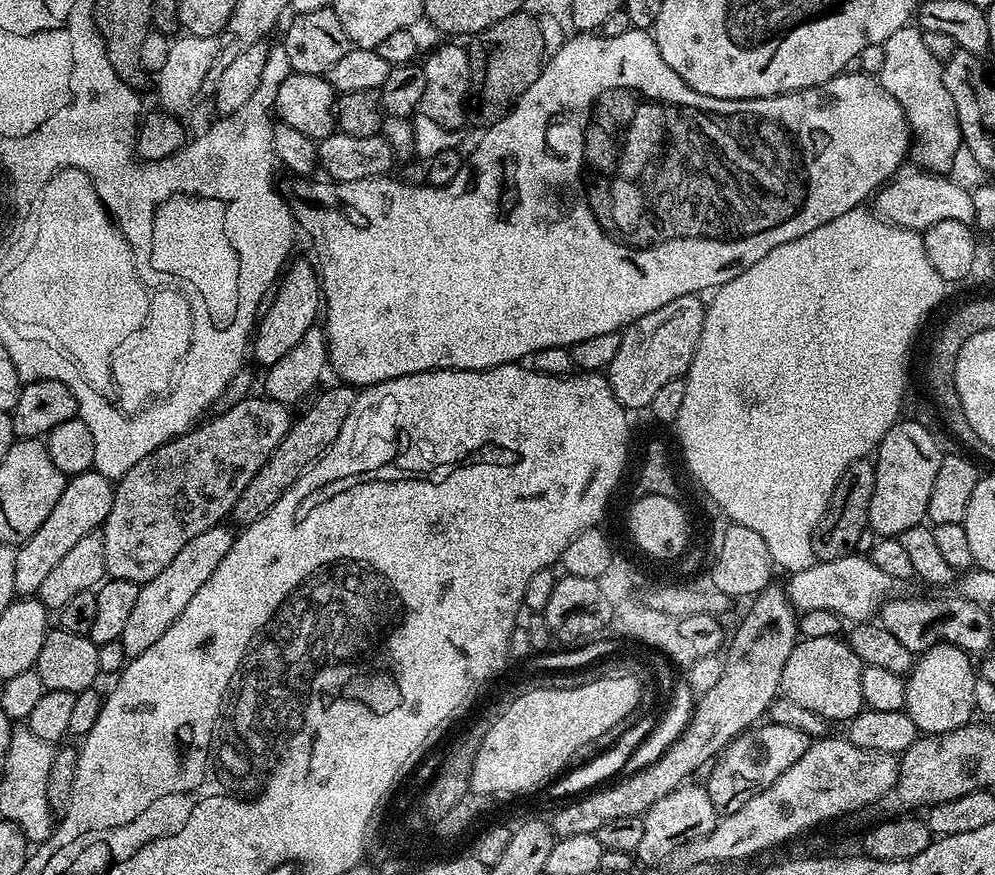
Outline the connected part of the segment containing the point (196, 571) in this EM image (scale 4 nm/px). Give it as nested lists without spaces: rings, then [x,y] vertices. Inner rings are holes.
[[[217,526],[198,534],[198,538],[190,538],[186,546],[182,546],[181,552],[171,560],[170,566],[162,570],[162,574],[150,578],[150,582],[140,585],[140,593],[134,610],[130,613],[130,619],[126,621],[126,626],[120,635],[120,644],[124,647],[125,657],[131,658],[142,654],[142,650],[150,650],[166,630],[186,610],[186,602],[198,594],[199,588],[206,583],[206,578],[218,570],[218,562],[226,558],[234,539],[234,532],[231,527]]]

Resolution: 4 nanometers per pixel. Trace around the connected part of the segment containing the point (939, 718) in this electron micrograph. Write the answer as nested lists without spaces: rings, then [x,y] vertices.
[[[935,644],[927,652],[919,653],[915,660],[916,665],[904,682],[903,711],[914,722],[917,733],[939,734],[964,727],[974,716],[972,703],[978,676],[974,662],[972,666],[973,657],[952,644]]]

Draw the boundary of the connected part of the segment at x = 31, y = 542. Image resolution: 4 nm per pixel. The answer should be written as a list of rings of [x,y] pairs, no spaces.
[[[95,470],[83,472],[71,477],[62,490],[62,498],[58,498],[54,510],[46,517],[46,522],[34,530],[34,534],[25,544],[15,549],[14,558],[14,590],[20,598],[32,598],[37,595],[42,582],[50,574],[50,569],[64,557],[71,548],[86,534],[97,531],[110,514],[113,481],[108,480]]]

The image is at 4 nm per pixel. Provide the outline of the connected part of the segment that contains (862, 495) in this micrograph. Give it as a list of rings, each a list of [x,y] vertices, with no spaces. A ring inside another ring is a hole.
[[[868,458],[850,462],[850,466],[842,470],[842,478],[838,478],[838,486],[834,486],[830,502],[812,535],[812,549],[817,561],[833,560],[849,555],[855,549],[852,547],[863,538],[868,528],[870,498],[874,494],[875,477],[875,463]]]

